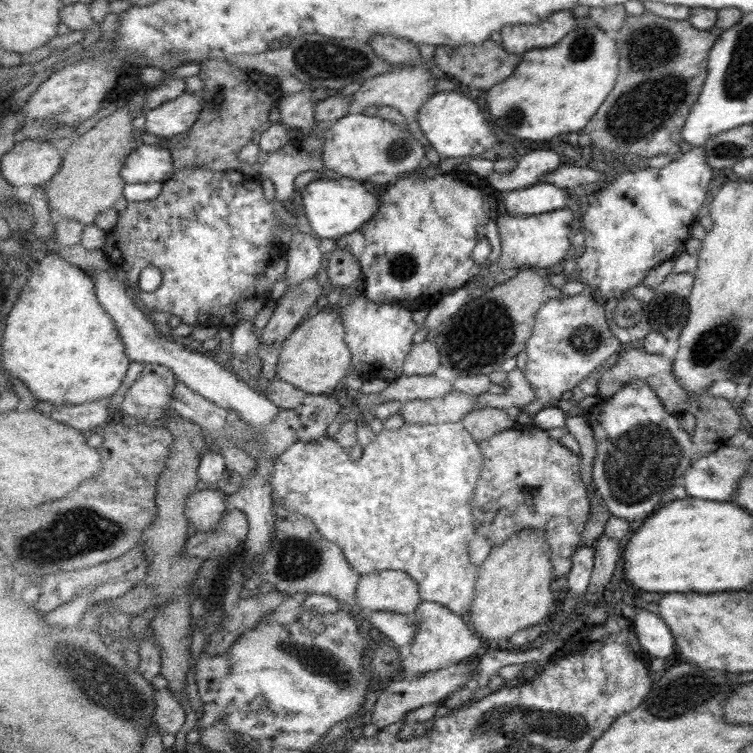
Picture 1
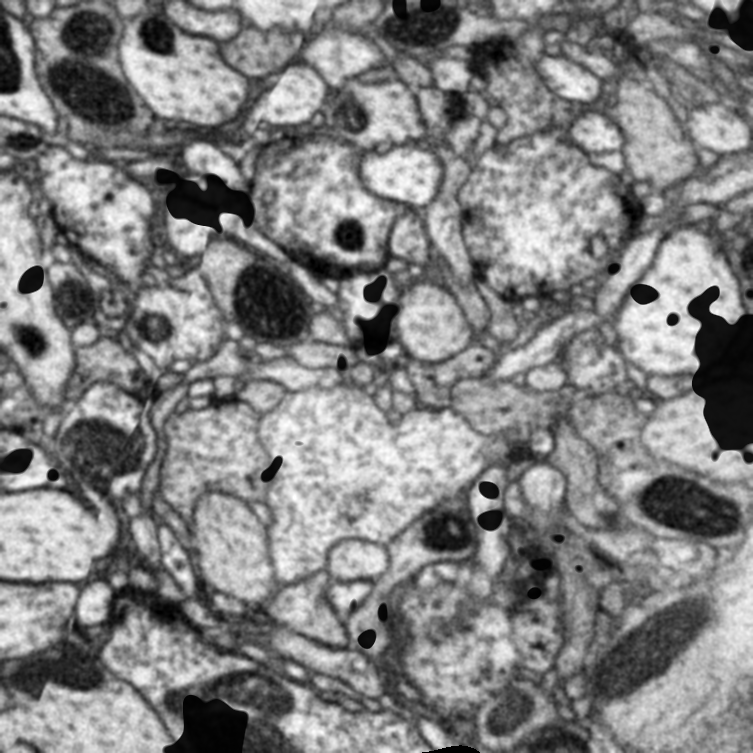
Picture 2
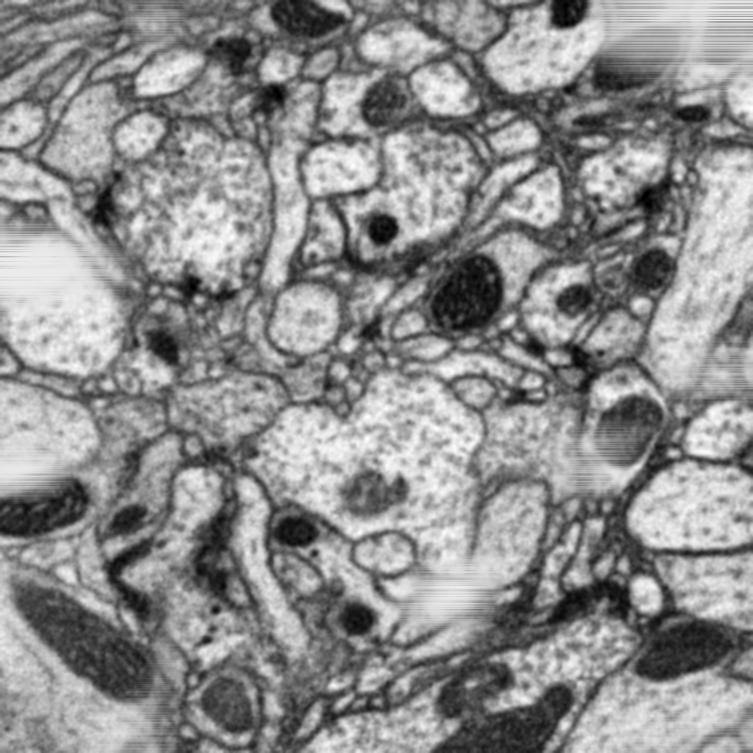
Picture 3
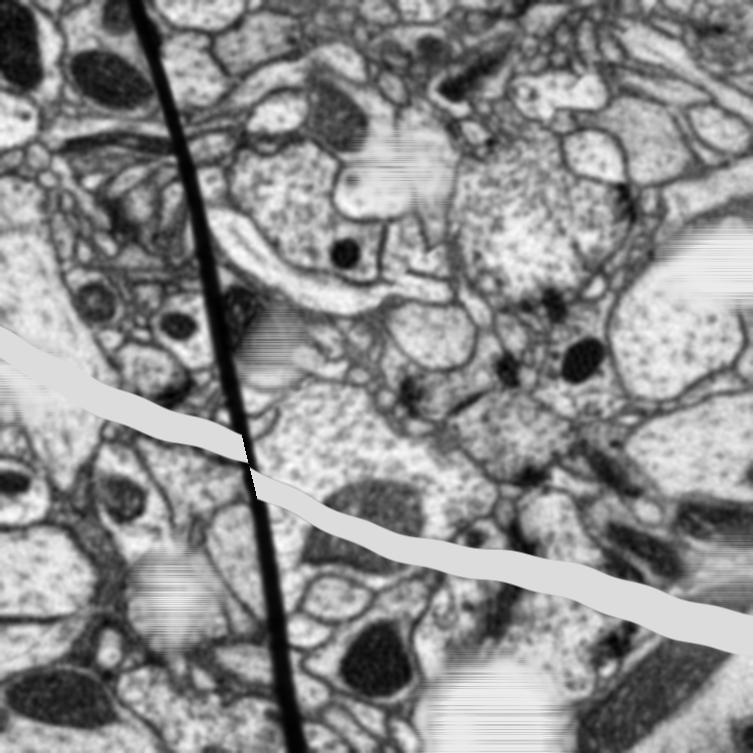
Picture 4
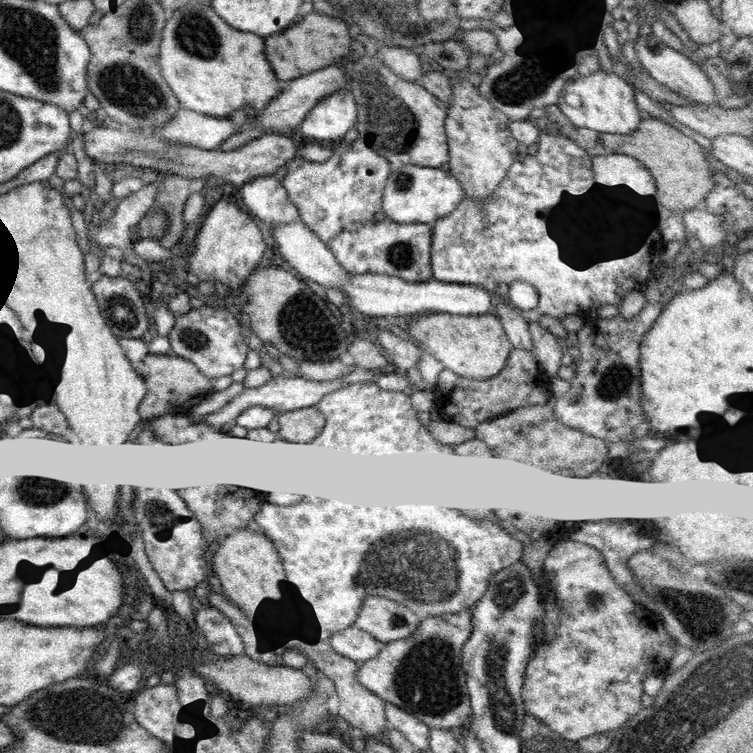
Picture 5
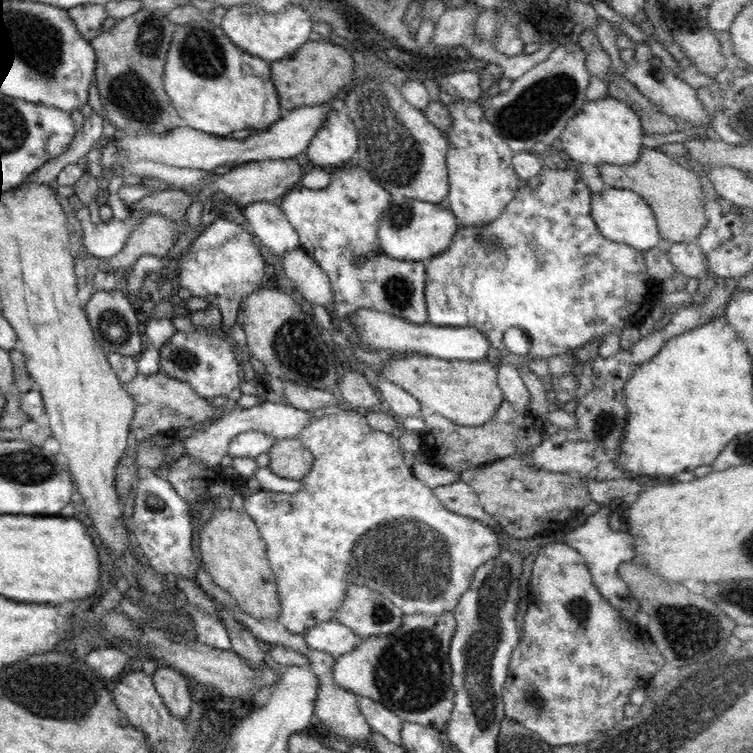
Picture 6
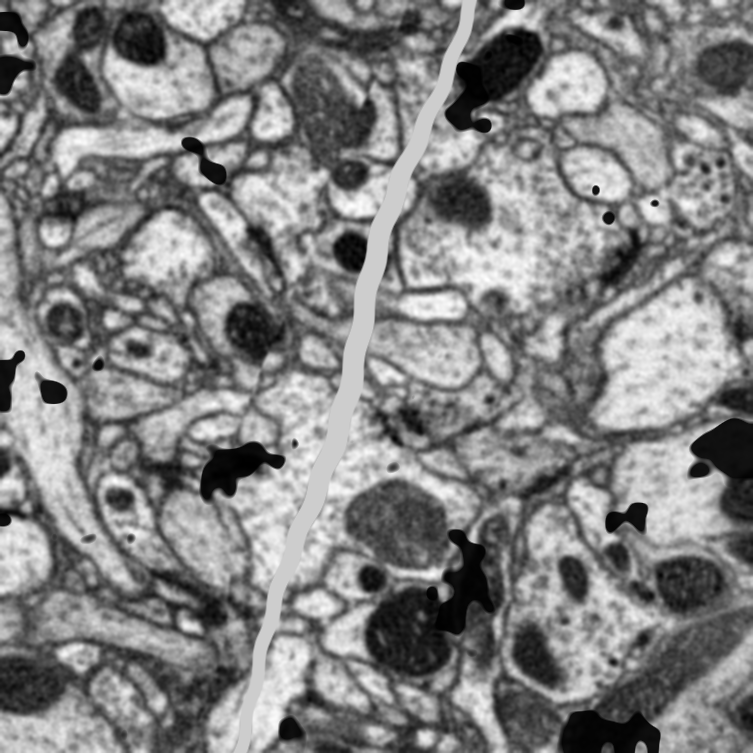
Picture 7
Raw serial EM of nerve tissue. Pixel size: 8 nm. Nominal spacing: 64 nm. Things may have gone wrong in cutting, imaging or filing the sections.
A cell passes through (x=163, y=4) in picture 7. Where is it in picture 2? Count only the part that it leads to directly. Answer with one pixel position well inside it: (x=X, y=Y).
(x=223, y=25)

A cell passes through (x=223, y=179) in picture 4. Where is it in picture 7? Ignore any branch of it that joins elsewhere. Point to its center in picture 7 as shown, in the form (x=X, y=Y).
(x=223, y=214)

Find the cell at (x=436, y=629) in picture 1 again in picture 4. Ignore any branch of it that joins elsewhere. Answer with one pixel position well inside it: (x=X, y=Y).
(x=305, y=694)

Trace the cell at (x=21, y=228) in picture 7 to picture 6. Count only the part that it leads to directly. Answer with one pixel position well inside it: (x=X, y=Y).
(x=155, y=236)

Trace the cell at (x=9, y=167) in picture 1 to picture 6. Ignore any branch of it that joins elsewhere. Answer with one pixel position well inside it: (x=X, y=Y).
(x=734, y=186)

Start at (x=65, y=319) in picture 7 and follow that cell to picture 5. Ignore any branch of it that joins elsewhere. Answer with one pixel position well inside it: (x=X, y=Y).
(x=120, y=303)

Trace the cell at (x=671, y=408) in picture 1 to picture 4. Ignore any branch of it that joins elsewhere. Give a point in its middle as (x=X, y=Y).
(x=151, y=377)

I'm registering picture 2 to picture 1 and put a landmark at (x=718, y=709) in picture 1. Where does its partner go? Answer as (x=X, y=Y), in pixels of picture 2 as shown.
(x=24, y=699)

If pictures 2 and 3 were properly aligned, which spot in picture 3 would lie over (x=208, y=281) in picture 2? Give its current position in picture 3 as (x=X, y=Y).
(x=527, y=273)

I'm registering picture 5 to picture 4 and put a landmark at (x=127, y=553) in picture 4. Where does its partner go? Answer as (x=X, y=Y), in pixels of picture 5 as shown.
(x=159, y=564)

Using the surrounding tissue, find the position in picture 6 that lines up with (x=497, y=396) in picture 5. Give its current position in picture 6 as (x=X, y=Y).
(x=487, y=440)

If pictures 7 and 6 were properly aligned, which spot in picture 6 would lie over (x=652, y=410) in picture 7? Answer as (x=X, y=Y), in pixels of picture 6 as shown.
(x=665, y=457)

